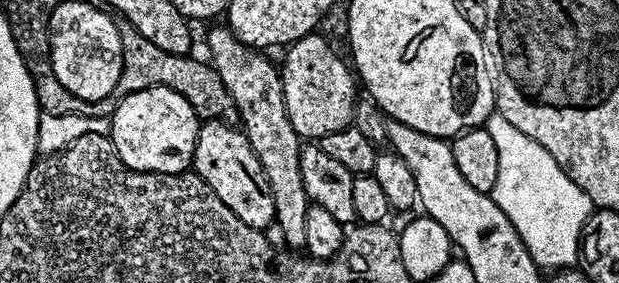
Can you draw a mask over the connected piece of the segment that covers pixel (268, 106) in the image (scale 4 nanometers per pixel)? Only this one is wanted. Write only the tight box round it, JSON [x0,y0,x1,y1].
[209,24,311,251]

